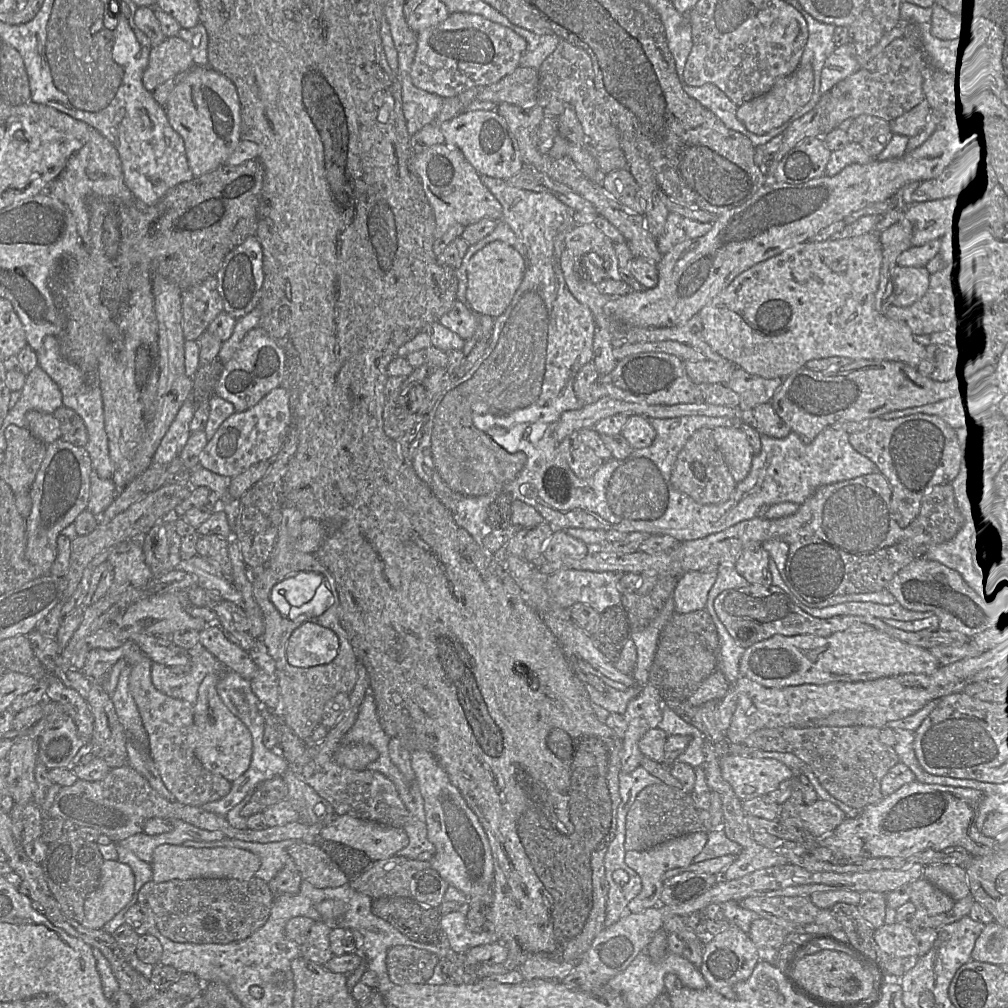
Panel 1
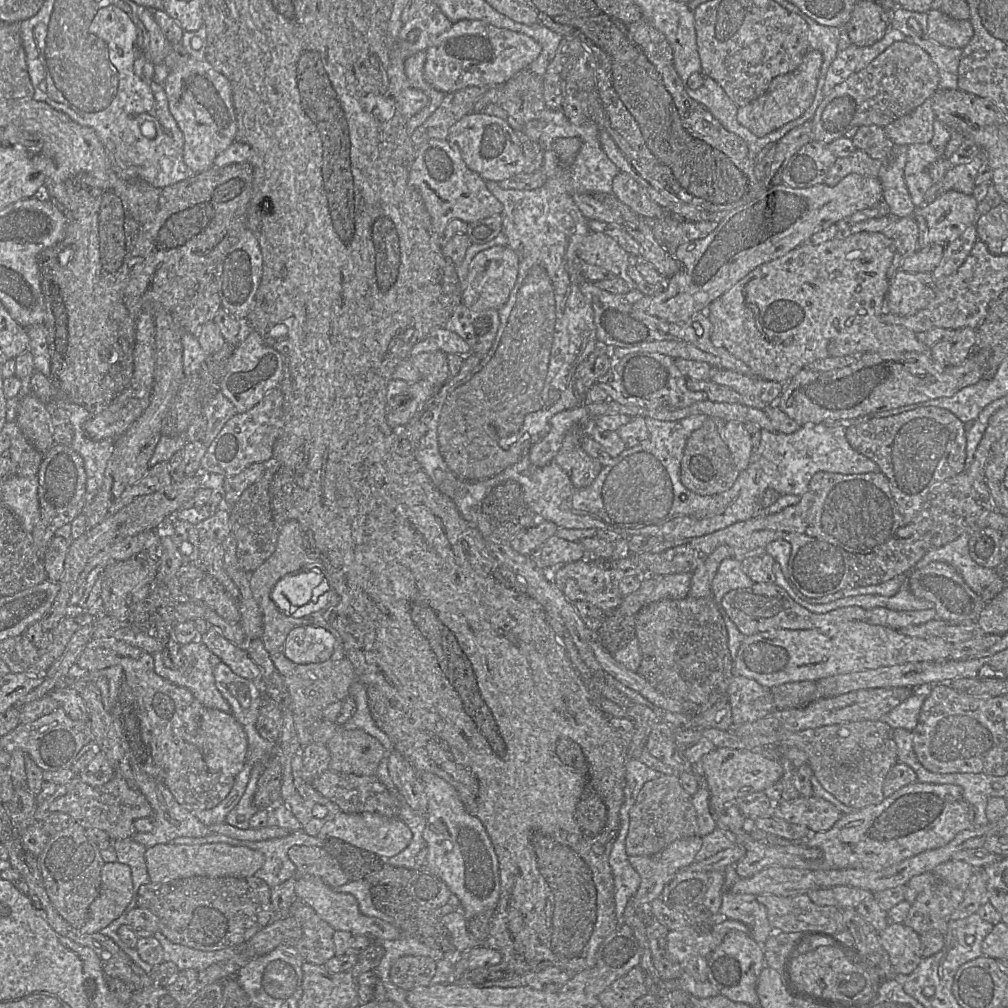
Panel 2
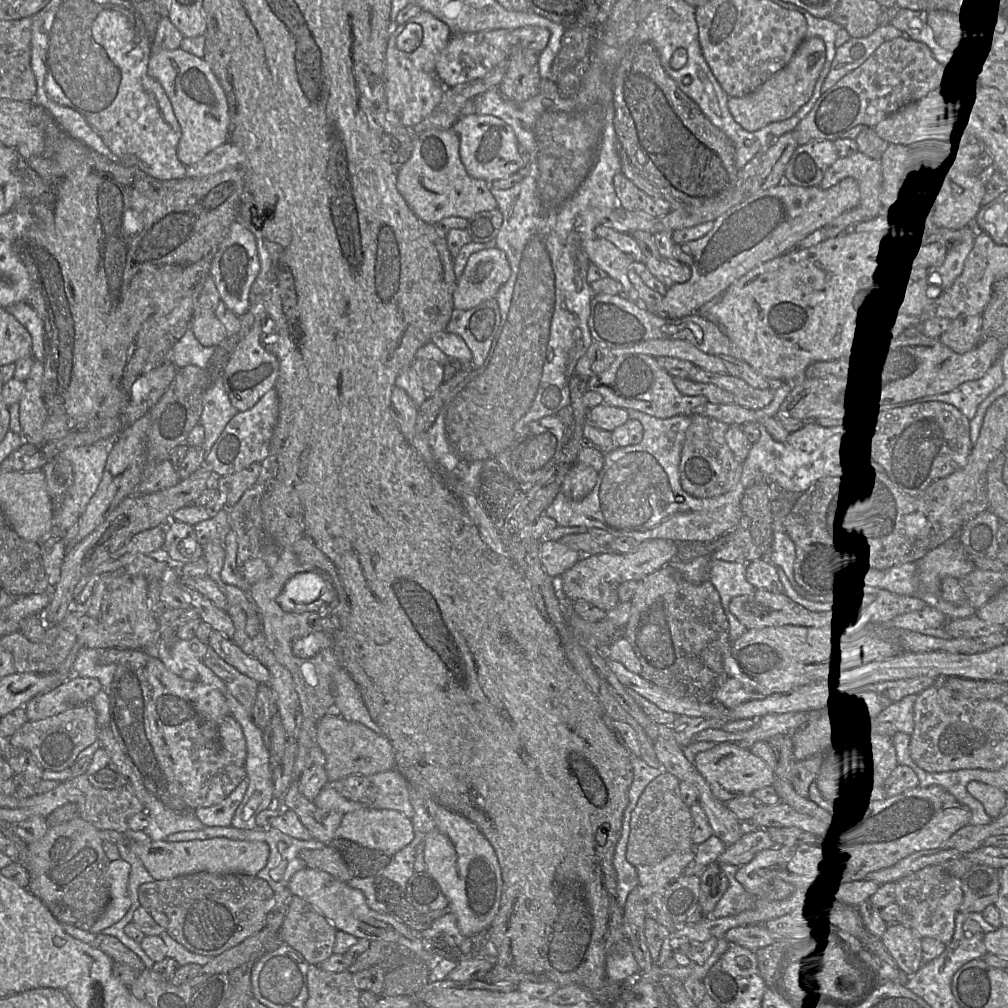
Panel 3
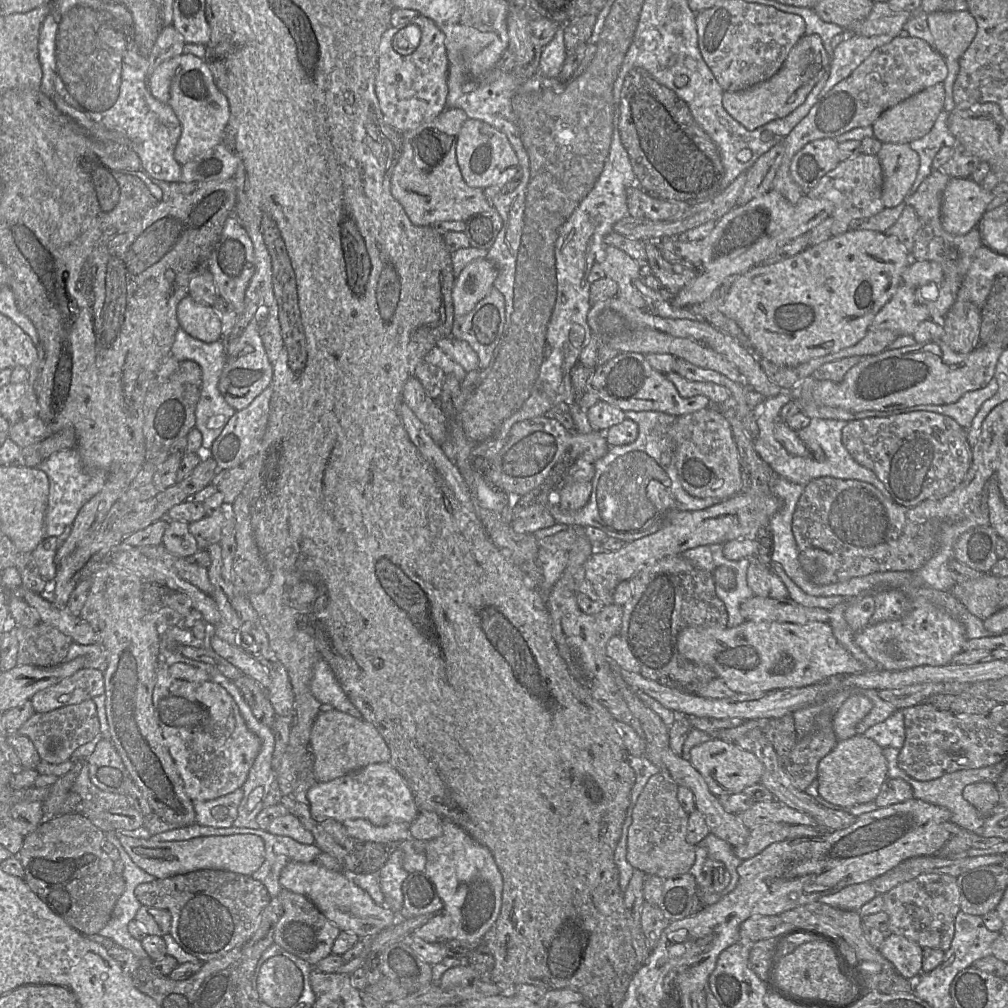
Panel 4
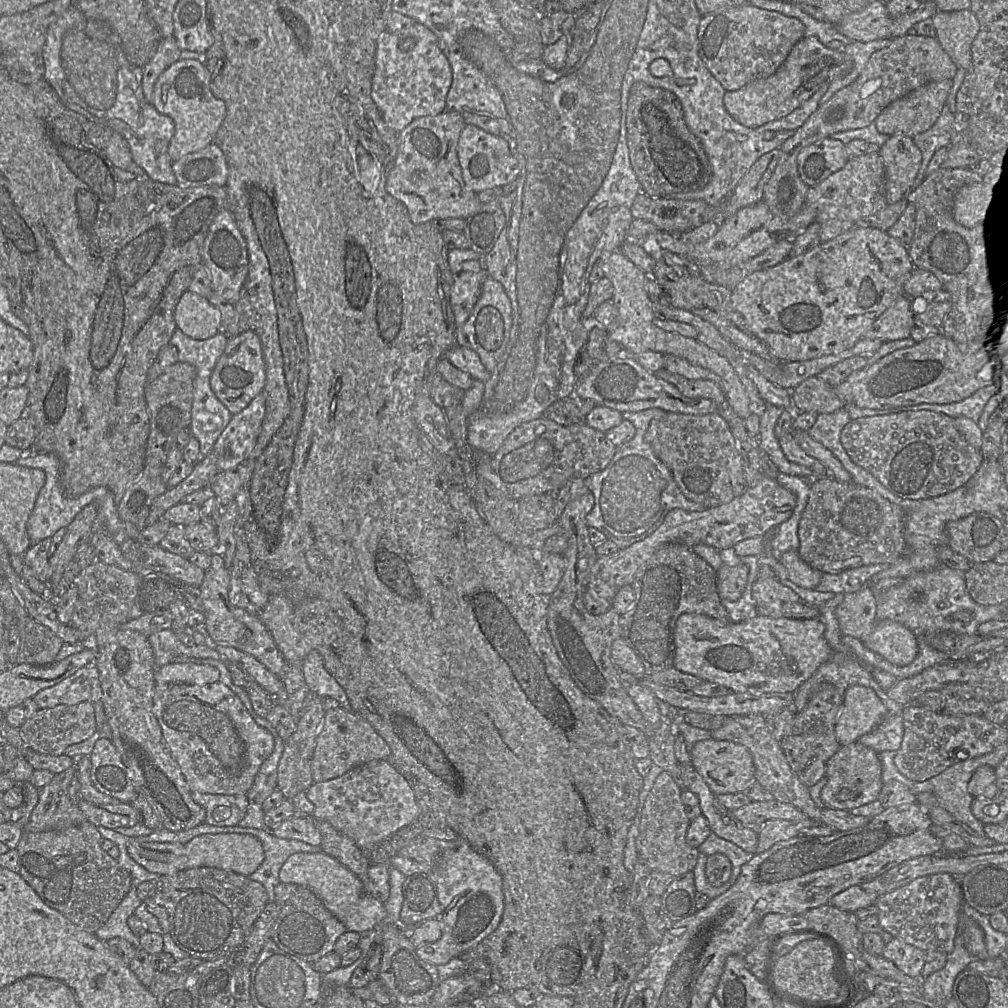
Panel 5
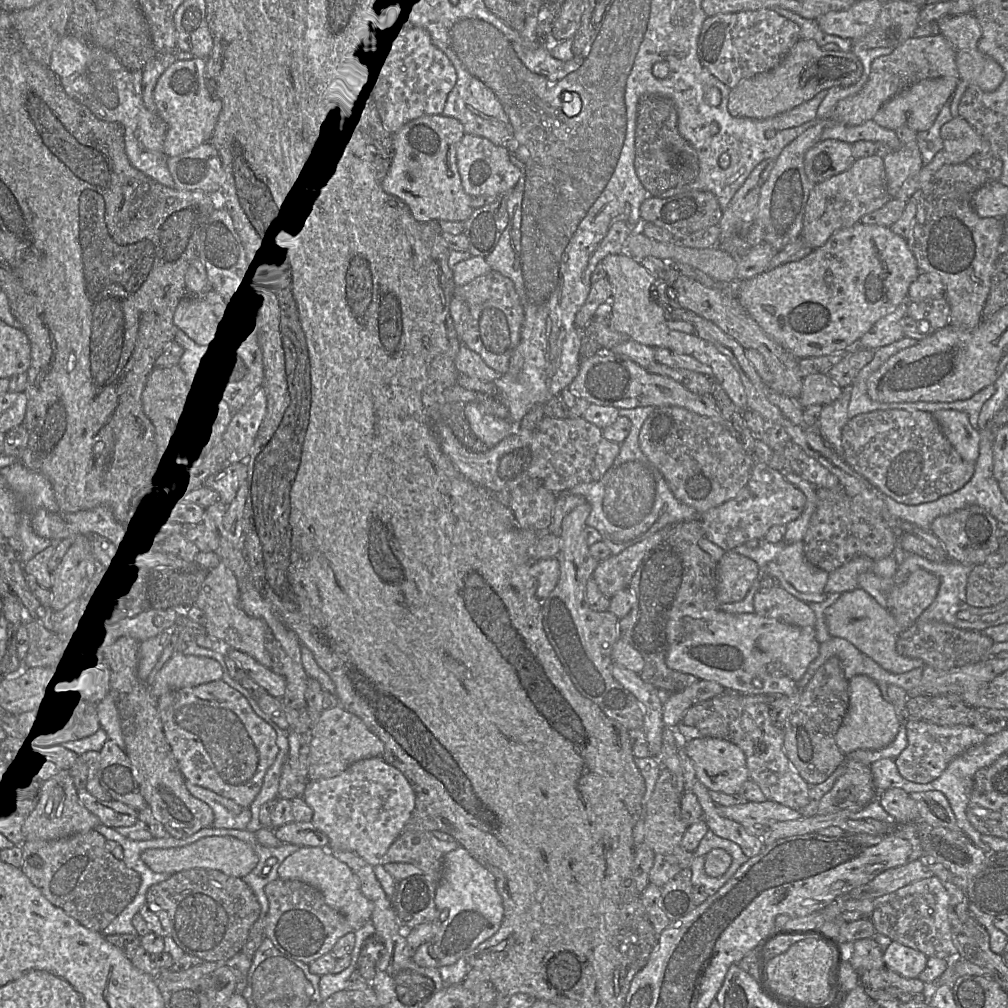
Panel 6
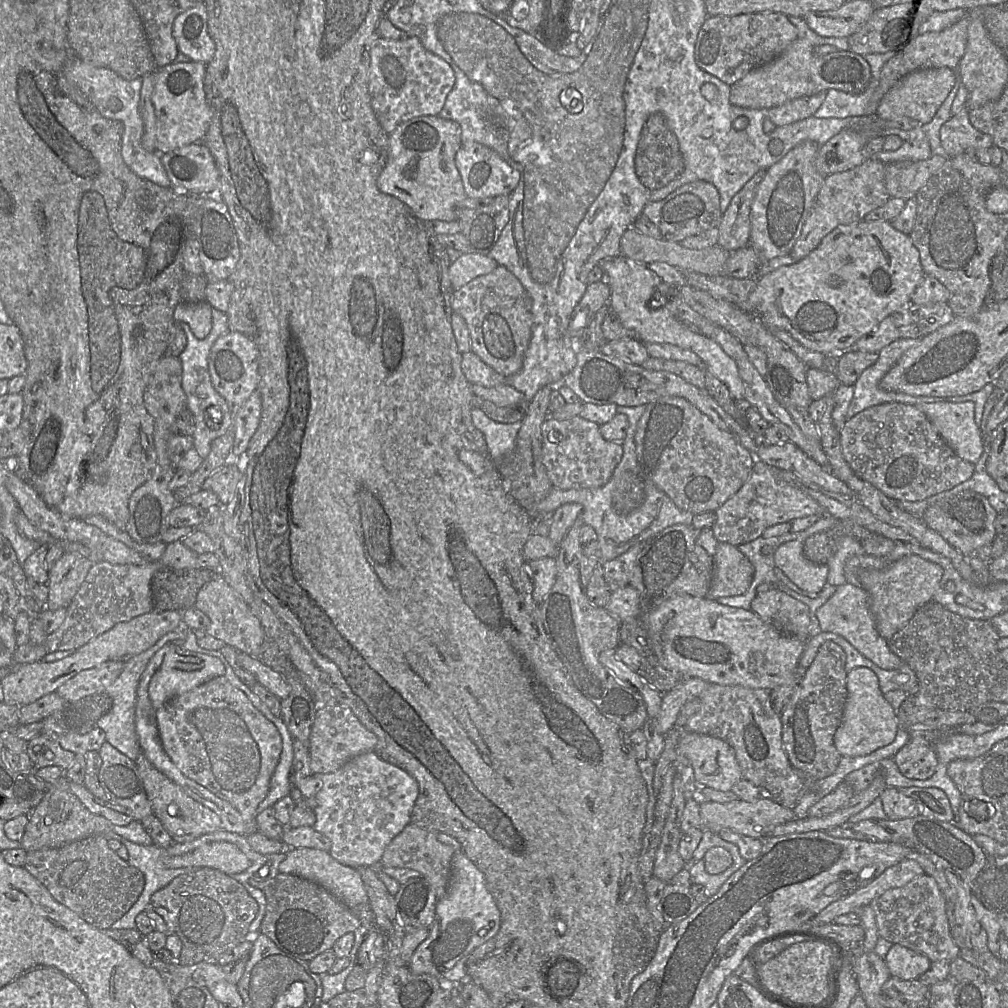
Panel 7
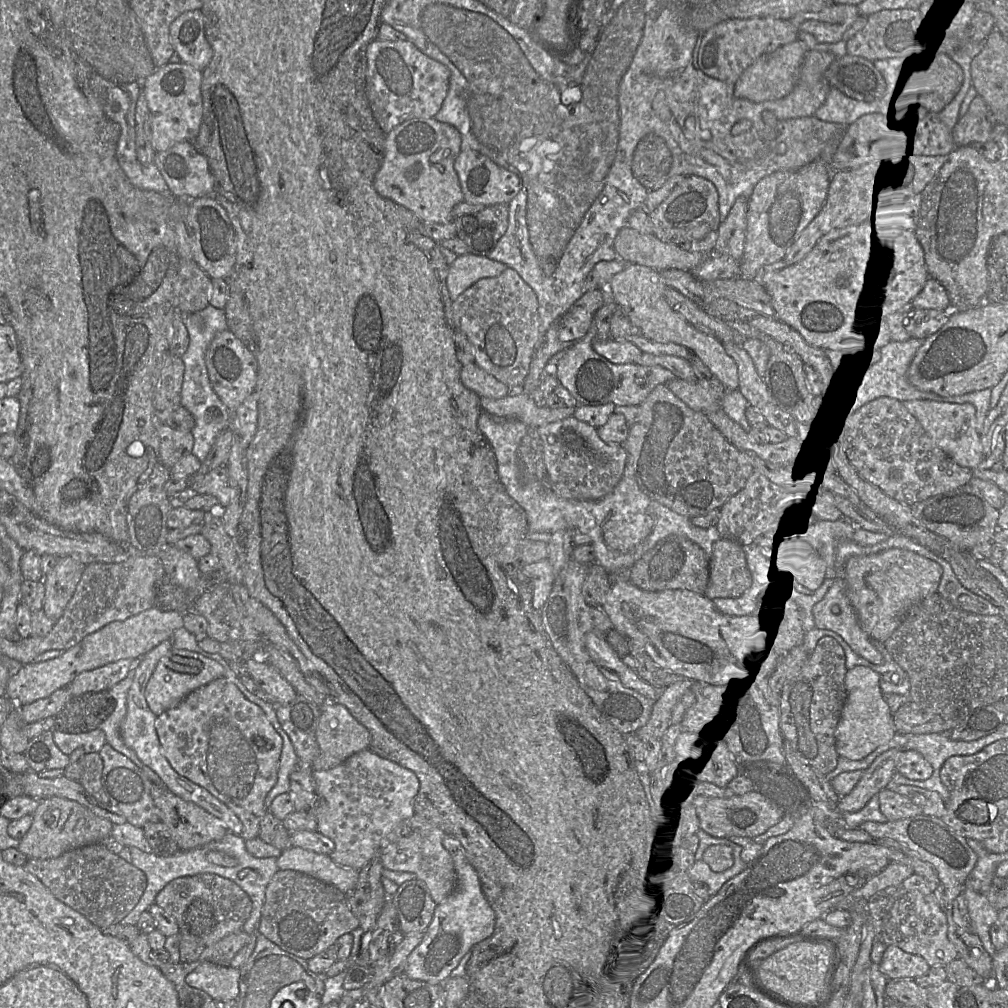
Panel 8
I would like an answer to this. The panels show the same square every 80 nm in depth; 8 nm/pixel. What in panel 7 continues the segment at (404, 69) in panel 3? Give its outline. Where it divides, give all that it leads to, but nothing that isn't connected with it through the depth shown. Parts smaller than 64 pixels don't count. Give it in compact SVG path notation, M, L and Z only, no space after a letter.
M415 36L406 39L378 38L371 46L369 66L371 105L380 125L388 134L391 134L401 123L414 117L439 115L454 84L455 73L451 65L427 50Z

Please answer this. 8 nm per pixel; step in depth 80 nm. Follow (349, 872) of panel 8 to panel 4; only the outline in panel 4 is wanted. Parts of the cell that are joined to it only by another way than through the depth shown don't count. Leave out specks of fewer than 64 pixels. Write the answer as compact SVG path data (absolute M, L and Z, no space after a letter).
M316 862L288 863L281 871L280 884L282 888L309 898L341 931L354 933L359 938L376 936L393 926L399 919L392 910L375 903L371 896L357 886L344 871L332 871Z

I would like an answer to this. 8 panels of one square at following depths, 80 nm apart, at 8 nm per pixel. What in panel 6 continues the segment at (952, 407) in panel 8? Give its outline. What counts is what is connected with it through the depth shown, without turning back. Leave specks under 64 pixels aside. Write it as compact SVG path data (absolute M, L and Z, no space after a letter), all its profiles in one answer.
M941 409L932 413L939 423L948 441L966 461L975 462L979 457L980 428L973 427L966 412L953 409Z

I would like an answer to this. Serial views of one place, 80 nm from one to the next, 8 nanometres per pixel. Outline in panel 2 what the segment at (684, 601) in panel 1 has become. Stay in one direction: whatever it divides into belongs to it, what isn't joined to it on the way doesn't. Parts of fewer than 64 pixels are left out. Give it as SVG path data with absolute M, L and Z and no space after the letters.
M728 546L717 547L707 559L692 572L688 596L703 598L711 595L712 581L722 560L731 558L732 551Z

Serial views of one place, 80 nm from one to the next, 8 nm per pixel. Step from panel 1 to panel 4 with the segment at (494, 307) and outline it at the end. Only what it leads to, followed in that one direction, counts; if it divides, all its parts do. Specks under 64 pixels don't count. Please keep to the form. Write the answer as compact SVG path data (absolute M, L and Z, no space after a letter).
M486 258L469 263L456 278L452 290L455 315L463 316L472 311L494 287L497 276L496 265Z

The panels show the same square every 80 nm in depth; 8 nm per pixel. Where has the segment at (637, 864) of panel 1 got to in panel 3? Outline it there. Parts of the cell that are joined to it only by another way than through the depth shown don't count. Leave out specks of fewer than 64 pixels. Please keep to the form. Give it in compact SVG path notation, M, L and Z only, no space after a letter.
M696 847L690 851L675 852L653 865L635 866L639 877L639 891L644 900L683 874L683 870L695 859Z

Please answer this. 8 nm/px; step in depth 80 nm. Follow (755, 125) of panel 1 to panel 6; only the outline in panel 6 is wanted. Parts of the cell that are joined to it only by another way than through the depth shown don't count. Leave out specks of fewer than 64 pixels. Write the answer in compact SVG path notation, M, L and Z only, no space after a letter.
M800 39L775 68L744 79L732 88L727 108L734 117L770 118L812 99L822 90L850 86L862 73L863 65L851 51L823 50L813 39Z

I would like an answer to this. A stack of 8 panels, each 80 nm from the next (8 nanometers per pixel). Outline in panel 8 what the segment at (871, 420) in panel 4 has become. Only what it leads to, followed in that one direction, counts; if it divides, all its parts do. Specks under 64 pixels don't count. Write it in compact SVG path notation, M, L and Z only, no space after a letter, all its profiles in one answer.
M879 397L859 408L840 423L841 451L867 482L897 501L912 505L967 484L972 469L957 464L928 436L904 404Z

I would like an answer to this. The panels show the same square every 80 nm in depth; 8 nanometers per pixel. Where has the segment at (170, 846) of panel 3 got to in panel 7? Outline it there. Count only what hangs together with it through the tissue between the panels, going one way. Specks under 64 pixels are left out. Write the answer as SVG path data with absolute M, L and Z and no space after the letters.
M220 841L207 843L183 855L165 857L163 866L167 869L208 867L230 876L244 872L250 860L236 845Z

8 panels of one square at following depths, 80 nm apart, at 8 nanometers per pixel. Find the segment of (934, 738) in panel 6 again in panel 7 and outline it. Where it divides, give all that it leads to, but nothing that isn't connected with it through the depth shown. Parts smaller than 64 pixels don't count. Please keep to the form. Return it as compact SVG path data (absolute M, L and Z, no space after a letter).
M910 730L909 741L894 755L900 772L907 778L926 780L936 771L937 755L926 739L926 732L933 730Z

